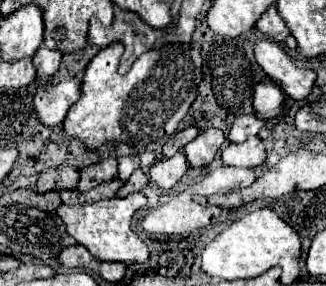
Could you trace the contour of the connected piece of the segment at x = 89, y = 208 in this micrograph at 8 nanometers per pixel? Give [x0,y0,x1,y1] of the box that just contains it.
[58,192,150,264]

